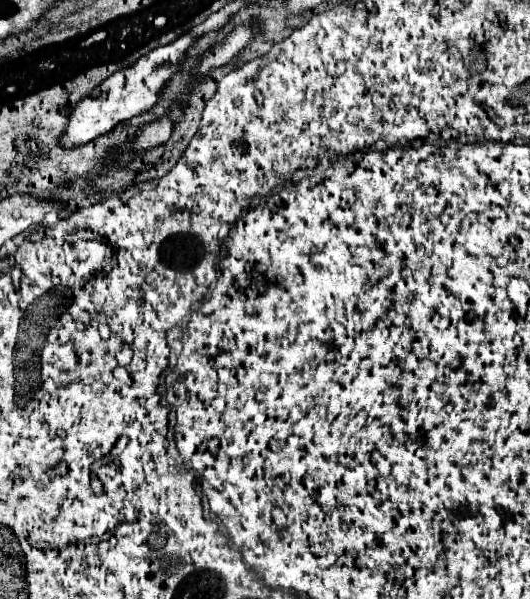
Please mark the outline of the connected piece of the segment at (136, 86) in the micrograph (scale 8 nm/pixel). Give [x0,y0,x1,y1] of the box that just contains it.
[61,37,191,147]

